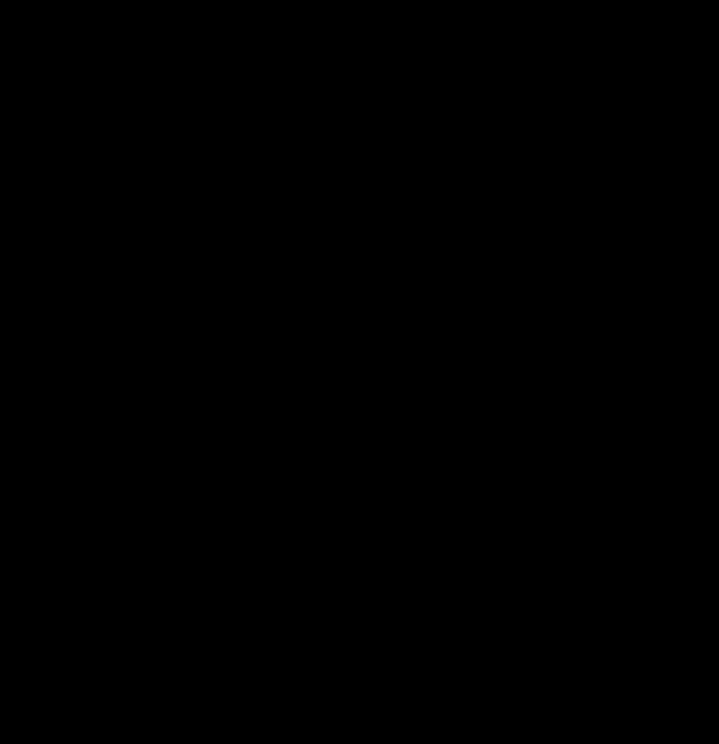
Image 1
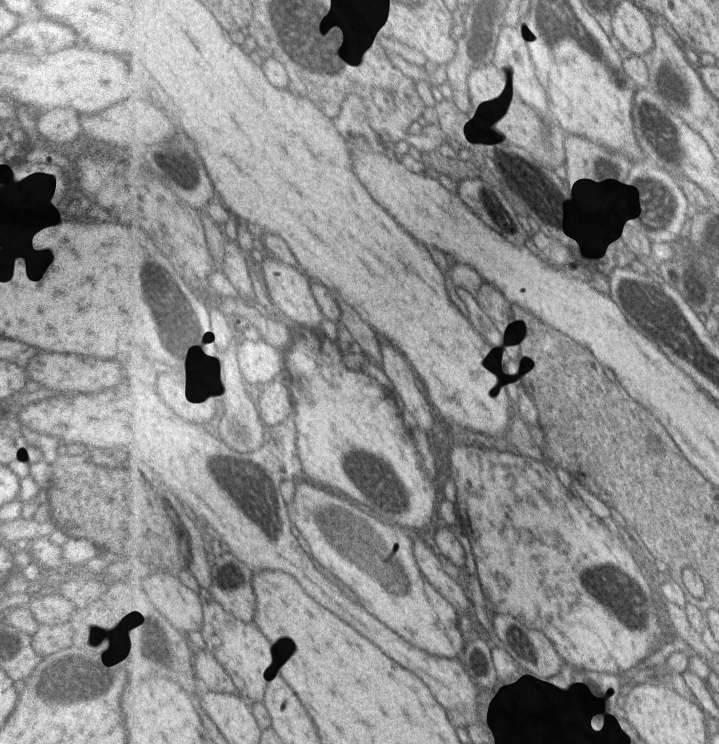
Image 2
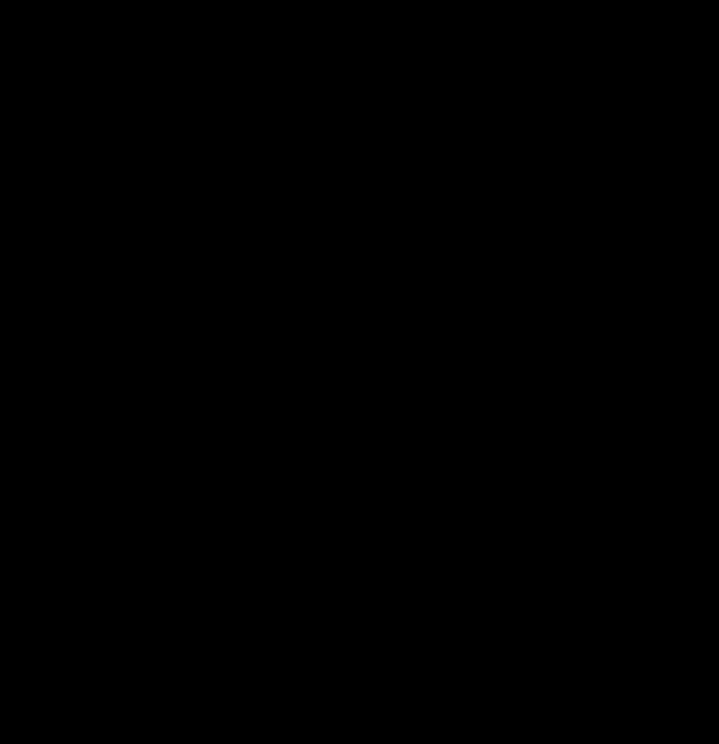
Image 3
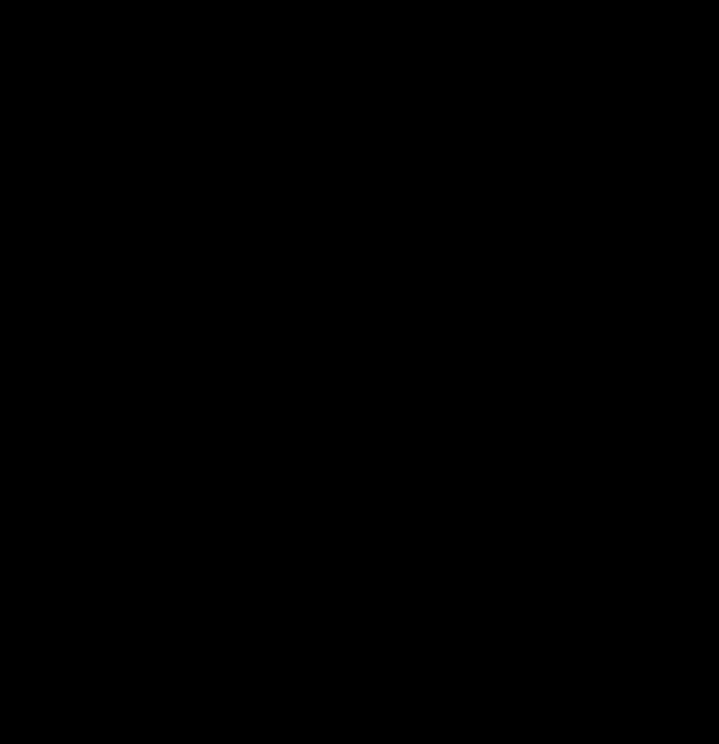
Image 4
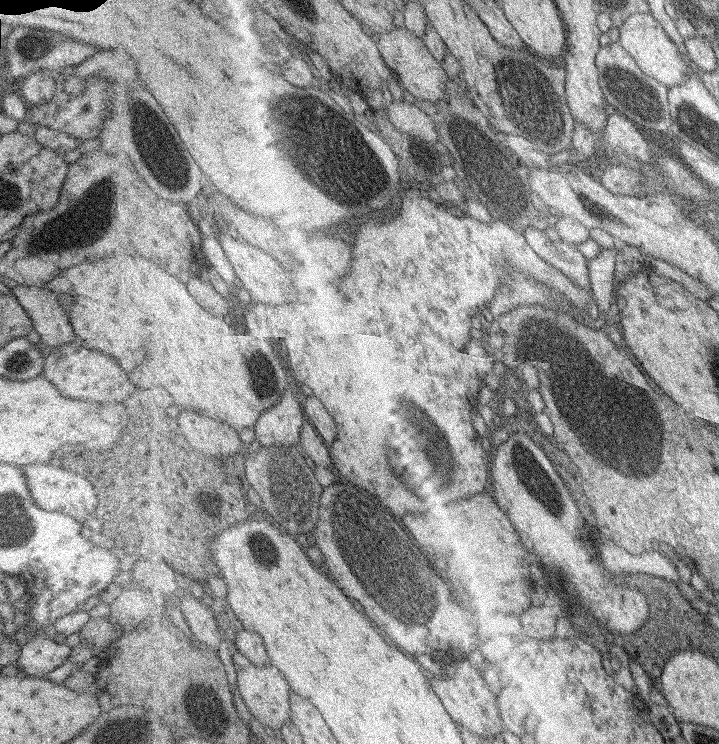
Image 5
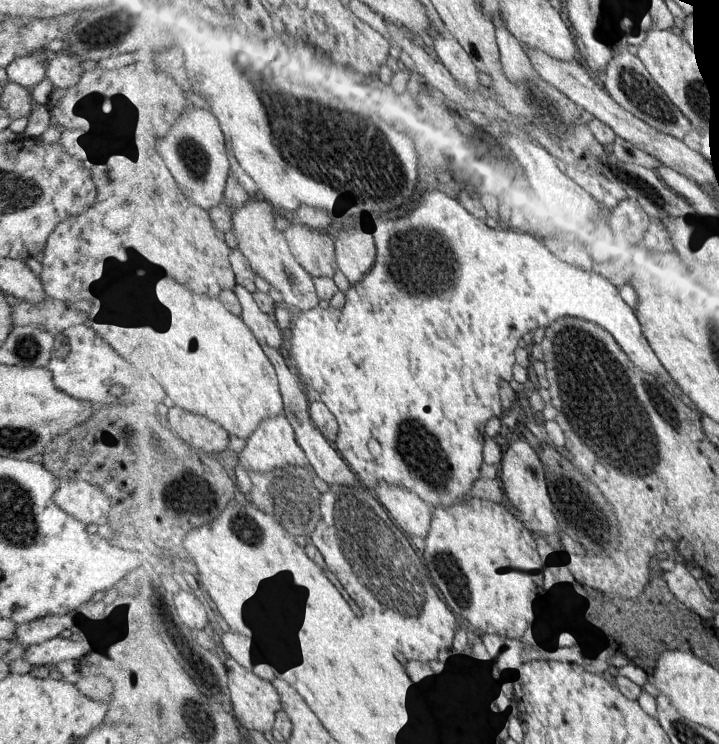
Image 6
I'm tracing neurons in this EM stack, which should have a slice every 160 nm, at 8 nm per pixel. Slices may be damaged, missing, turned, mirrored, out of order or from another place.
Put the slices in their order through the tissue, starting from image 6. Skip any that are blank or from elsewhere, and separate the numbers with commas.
6, 5, 2

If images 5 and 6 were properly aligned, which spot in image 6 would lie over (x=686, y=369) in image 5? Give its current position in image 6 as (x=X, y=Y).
(x=717, y=386)

